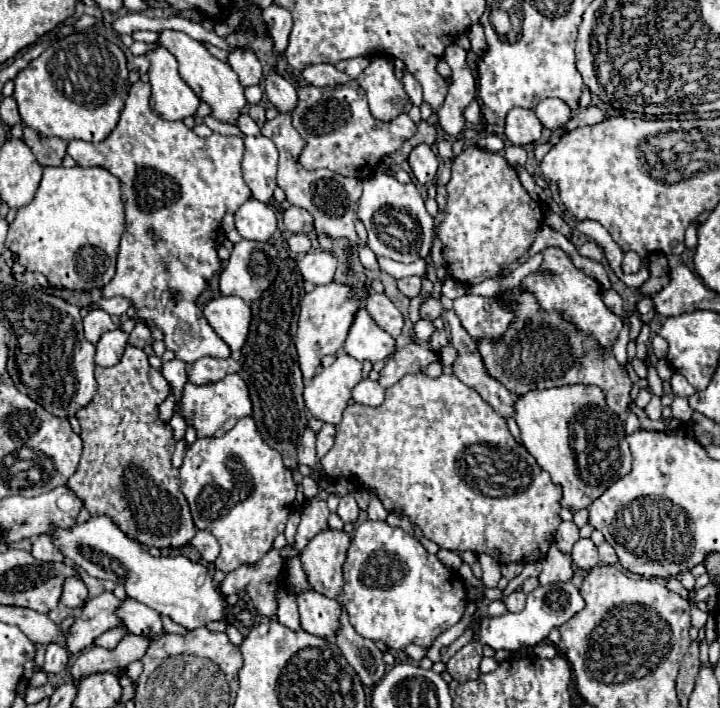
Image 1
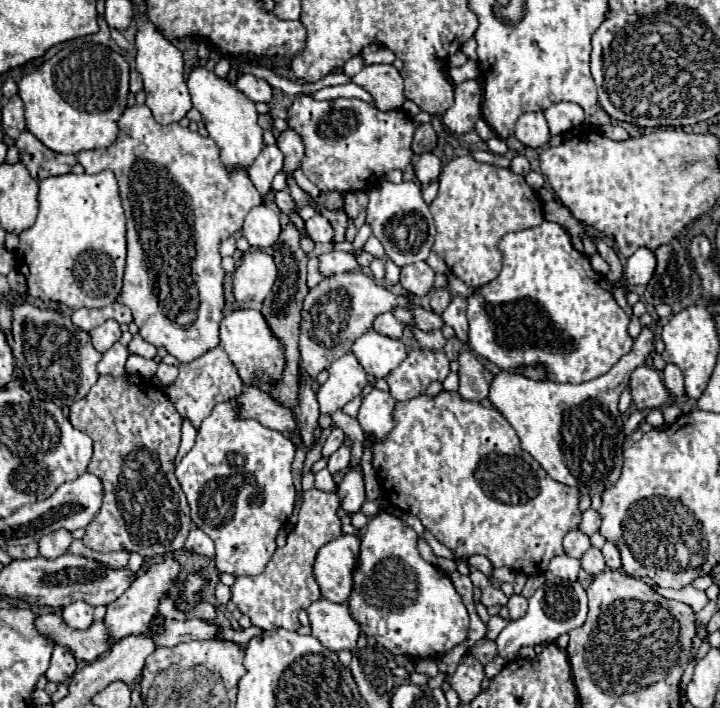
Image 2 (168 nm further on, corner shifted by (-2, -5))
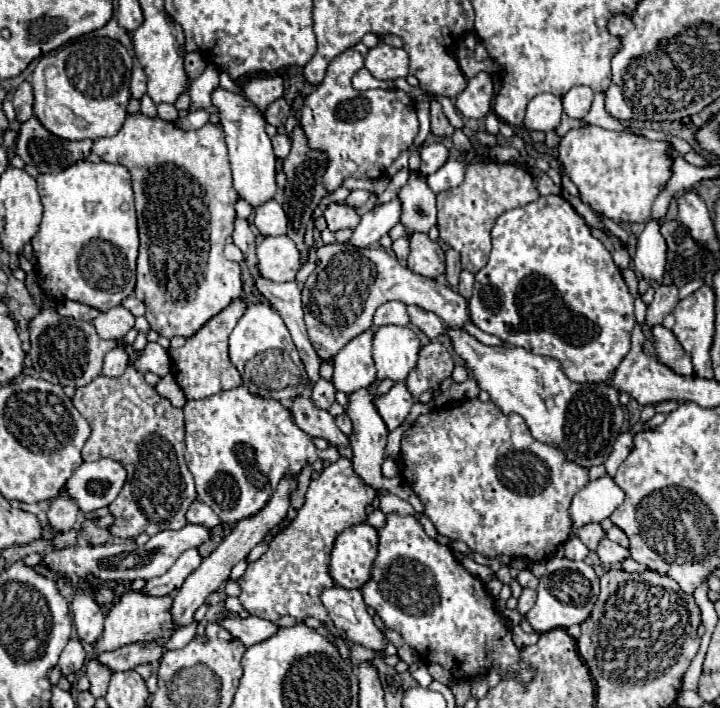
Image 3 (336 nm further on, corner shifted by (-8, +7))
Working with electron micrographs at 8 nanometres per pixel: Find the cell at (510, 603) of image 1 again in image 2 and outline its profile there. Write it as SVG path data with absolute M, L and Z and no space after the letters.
M510 596L508 600L508 610L510 610L510 618L516 620L516 618L522 618L526 614L526 608L528 608L528 600L524 596Z

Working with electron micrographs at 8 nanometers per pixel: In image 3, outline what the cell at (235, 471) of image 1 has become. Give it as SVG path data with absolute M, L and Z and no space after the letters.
M244 386L202 400L188 400L182 410L186 418L186 464L196 480L198 500L204 500L228 526L264 508L284 474L298 474L318 458L330 463L340 458L334 446L316 450L312 438L294 424L286 406L252 396Z

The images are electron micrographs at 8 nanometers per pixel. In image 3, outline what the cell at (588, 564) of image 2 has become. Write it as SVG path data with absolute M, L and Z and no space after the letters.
M604 538L604 540L600 542L600 546L598 546L596 552L598 552L602 564L606 564L606 566L610 566L610 564L618 564L618 562L622 562L624 558L630 556L628 548L620 546L620 544L616 544L616 542L608 540L608 538Z

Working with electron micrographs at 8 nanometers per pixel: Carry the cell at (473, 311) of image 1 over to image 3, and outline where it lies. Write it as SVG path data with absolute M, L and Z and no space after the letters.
M548 194L548 196L540 196L536 202L530 202L526 206L520 206L520 208L512 208L512 210L506 210L504 214L498 216L494 228L492 228L492 252L490 252L490 260L488 264L476 272L476 284L474 284L474 292L468 300L468 306L470 306L470 316L472 316L472 322L488 332L488 334L494 334L498 336L500 340L504 340L506 344L510 346L520 346L520 348L526 348L530 350L532 354L540 354L540 356L546 356L546 358L554 358L560 362L562 366L562 372L572 380L572 382L594 382L594 384L602 384L610 378L610 374L616 370L616 366L622 362L622 358L630 352L630 336L632 336L632 328L636 324L636 318L634 318L634 298L622 278L622 272L620 268L614 264L612 260L612 254L604 248L604 244L594 238L590 234L590 228L588 224L584 222L584 218L570 206L568 200L564 200L562 196L556 196L556 194Z

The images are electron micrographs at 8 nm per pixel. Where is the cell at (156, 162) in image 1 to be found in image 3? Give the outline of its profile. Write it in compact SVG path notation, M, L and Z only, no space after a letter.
M138 112L126 116L126 122L116 136L98 138L92 152L104 162L124 164L132 174L140 230L138 280L134 294L146 304L146 320L150 322L150 330L156 330L166 338L192 336L196 328L202 328L202 324L206 324L216 312L224 310L242 294L240 264L224 258L226 238L232 236L232 220L236 216L234 202L238 200L238 194L232 188L222 128L208 122L200 130L180 130L172 122L158 116L146 118Z

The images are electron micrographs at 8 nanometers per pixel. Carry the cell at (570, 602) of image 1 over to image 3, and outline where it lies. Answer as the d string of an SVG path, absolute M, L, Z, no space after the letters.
M550 558L546 562L546 574L540 578L538 584L538 600L534 608L526 614L526 618L538 634L548 632L552 628L568 628L572 624L582 624L590 616L598 594L598 576L590 564L568 558Z

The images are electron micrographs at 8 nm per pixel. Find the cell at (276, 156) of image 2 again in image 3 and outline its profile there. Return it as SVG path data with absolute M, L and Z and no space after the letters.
M276 134L272 138L272 146L274 146L274 154L278 158L286 158L290 152L290 138L286 134Z

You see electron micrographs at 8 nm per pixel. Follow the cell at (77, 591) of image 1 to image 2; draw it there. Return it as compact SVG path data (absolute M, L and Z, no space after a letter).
M76 600L76 602L72 602L70 606L66 606L62 610L62 618L66 620L66 624L70 628L76 628L76 630L90 628L92 614L94 614L94 608L84 600Z

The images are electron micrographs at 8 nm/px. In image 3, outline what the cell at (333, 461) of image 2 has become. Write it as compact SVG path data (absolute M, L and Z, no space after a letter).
M340 458L338 462L334 462L328 468L324 468L324 472L316 480L310 482L310 488L306 492L306 502L298 510L296 518L278 536L274 536L274 540L270 542L266 554L262 554L256 562L250 562L248 564L244 576L240 578L242 592L240 592L238 600L242 602L242 606L252 616L258 616L258 618L264 618L264 620L270 620L270 622L276 622L280 616L286 616L286 614L288 616L294 616L296 620L306 620L308 616L314 616L320 622L324 622L334 636L342 636L342 630L338 630L332 624L332 620L328 616L328 610L324 608L324 604L320 600L322 590L334 586L334 580L332 580L330 570L328 570L330 552L332 552L334 542L336 542L336 538L338 538L340 532L344 532L350 526L356 526L356 524L366 522L366 506L372 504L372 500L376 498L376 494L378 492L372 486L368 486L368 484L364 484L360 480L360 476L354 472L350 460Z

